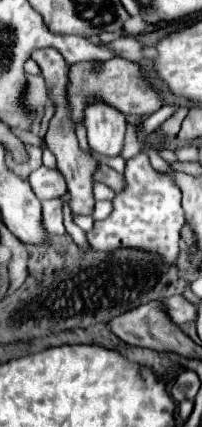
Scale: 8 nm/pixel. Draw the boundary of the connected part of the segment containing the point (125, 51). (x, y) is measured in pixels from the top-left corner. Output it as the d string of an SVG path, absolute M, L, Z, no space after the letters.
M120 37L112 43L112 49L118 57L124 57L124 59L130 59L130 61L140 61L144 57L142 53L142 43L136 39L136 37Z

